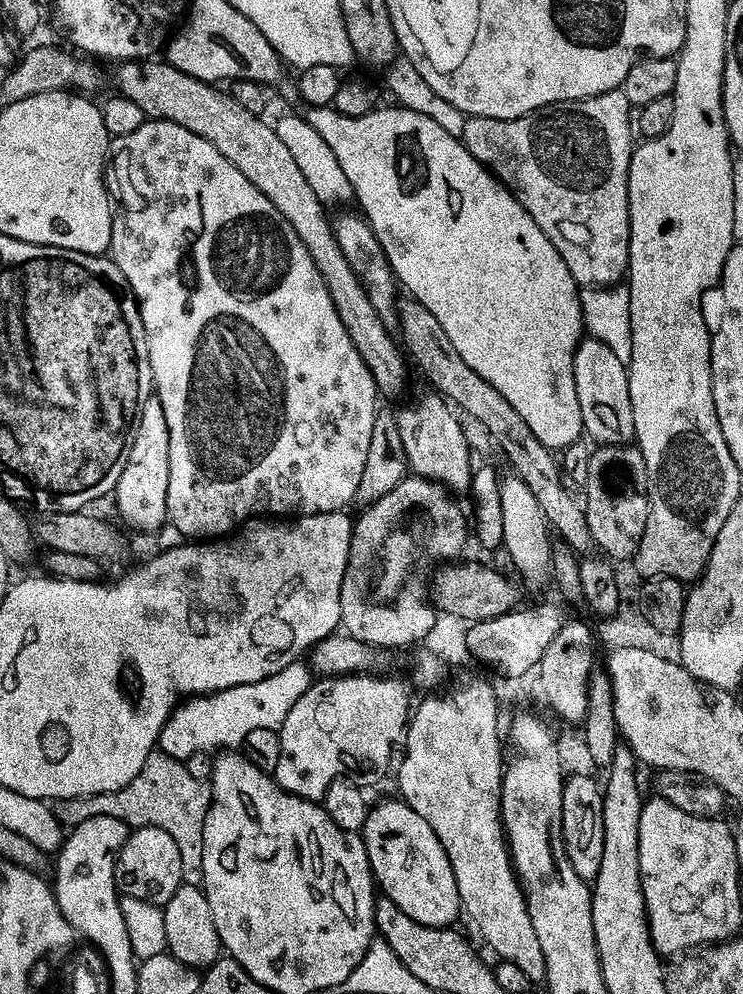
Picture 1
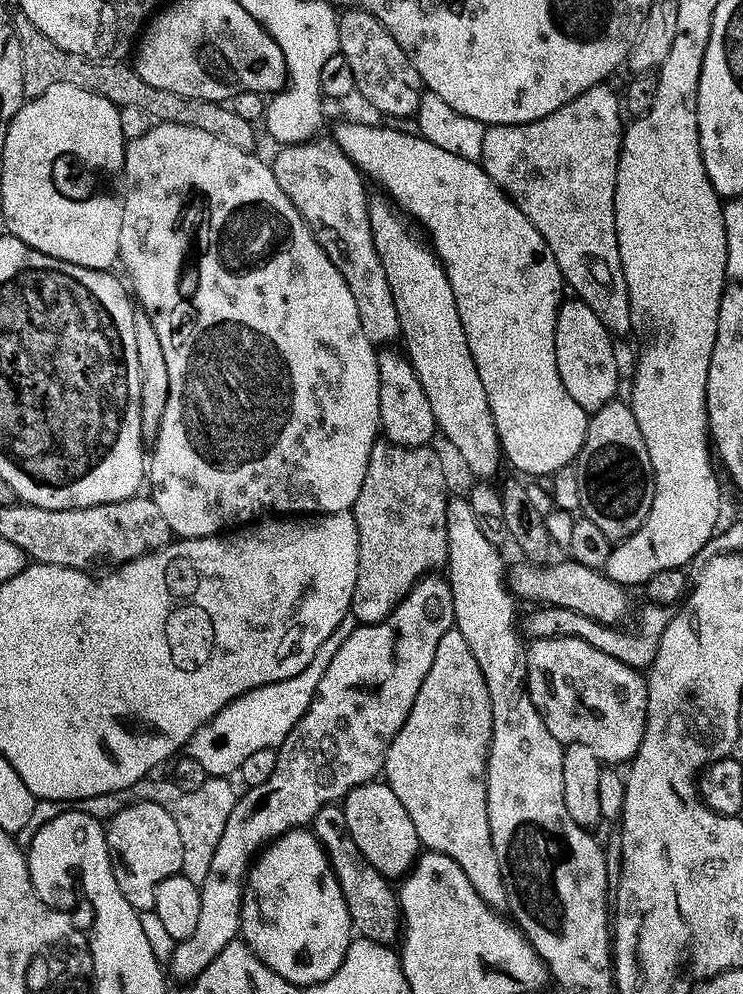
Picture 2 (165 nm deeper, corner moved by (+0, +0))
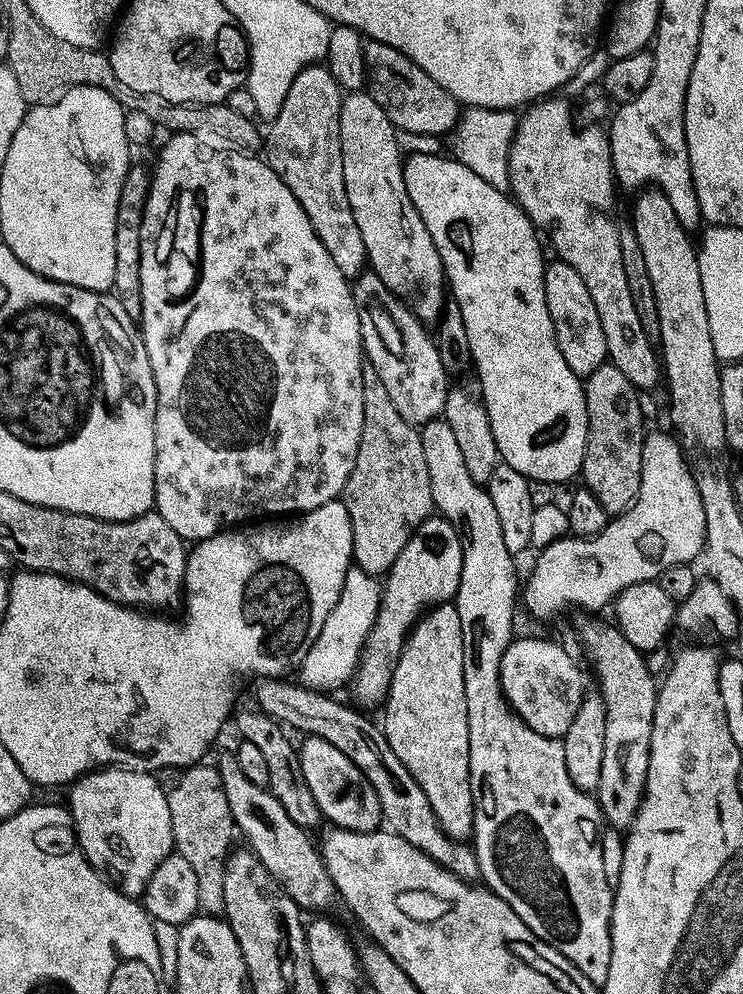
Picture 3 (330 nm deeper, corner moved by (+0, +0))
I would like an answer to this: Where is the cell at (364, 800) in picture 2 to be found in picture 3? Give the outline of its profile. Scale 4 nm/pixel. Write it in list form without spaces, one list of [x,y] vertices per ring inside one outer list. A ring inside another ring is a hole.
[[[304,736],[298,744],[302,774],[310,792],[314,794],[314,802],[318,802],[321,817],[329,825],[355,832],[375,832],[381,827],[380,802],[378,794],[364,779],[362,770],[337,750],[317,736]],[[302,741],[302,742],[301,742]]]

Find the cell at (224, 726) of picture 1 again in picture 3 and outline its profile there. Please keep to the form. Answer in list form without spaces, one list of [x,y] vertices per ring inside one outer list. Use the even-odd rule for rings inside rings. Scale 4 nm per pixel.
[[[351,567],[346,574],[346,582],[342,582],[342,594],[338,594],[338,602],[334,602],[334,610],[326,614],[326,623],[318,638],[314,638],[314,646],[310,646],[310,654],[301,662],[298,669],[299,683],[315,692],[335,693],[349,683],[356,675],[356,667],[360,665],[360,656],[364,652],[364,644],[372,632],[378,612],[382,584],[377,577],[366,574],[366,570]]]

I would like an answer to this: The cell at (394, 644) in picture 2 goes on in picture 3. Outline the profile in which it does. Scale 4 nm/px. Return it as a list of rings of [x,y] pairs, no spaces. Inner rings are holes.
[[[433,514],[423,520],[406,542],[406,546],[402,546],[402,554],[398,554],[398,558],[386,573],[378,618],[364,644],[356,675],[350,681],[350,689],[352,688],[353,694],[356,695],[357,705],[380,706],[387,701],[388,687],[412,625],[429,608],[449,603],[455,597],[462,578],[463,557],[464,547],[460,541],[460,533],[445,516],[439,514]]]

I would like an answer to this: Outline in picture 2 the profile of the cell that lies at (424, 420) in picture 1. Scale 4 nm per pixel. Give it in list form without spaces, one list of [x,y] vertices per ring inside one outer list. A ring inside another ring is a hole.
[[[313,138],[304,140],[300,144],[285,144],[279,149],[276,157],[271,157],[272,173],[278,178],[278,186],[294,202],[301,216],[308,224],[316,241],[319,242],[324,252],[330,257],[331,262],[339,273],[346,278],[346,284],[350,288],[350,294],[357,303],[359,318],[362,323],[363,333],[370,338],[374,346],[384,346],[388,340],[397,339],[400,336],[400,319],[397,308],[394,306],[393,294],[389,282],[382,268],[381,258],[373,244],[372,221],[369,201],[366,202],[364,190],[365,181],[356,163],[336,145],[331,138]]]

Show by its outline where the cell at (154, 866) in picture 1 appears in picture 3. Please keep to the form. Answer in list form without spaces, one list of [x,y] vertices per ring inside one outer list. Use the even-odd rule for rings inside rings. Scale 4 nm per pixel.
[[[101,766],[73,780],[67,792],[66,807],[72,814],[72,824],[76,827],[76,841],[79,842],[85,858],[97,872],[115,884],[123,896],[143,897],[154,870],[158,870],[164,859],[174,852],[168,793],[158,783],[155,775],[133,768]]]

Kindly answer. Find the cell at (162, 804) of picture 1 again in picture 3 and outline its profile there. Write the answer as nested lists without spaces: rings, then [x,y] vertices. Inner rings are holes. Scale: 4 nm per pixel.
[[[189,767],[181,775],[178,786],[174,786],[174,790],[168,793],[172,843],[178,855],[190,862],[190,867],[198,877],[200,912],[220,916],[224,911],[224,865],[233,847],[234,823],[217,769],[204,767]]]

